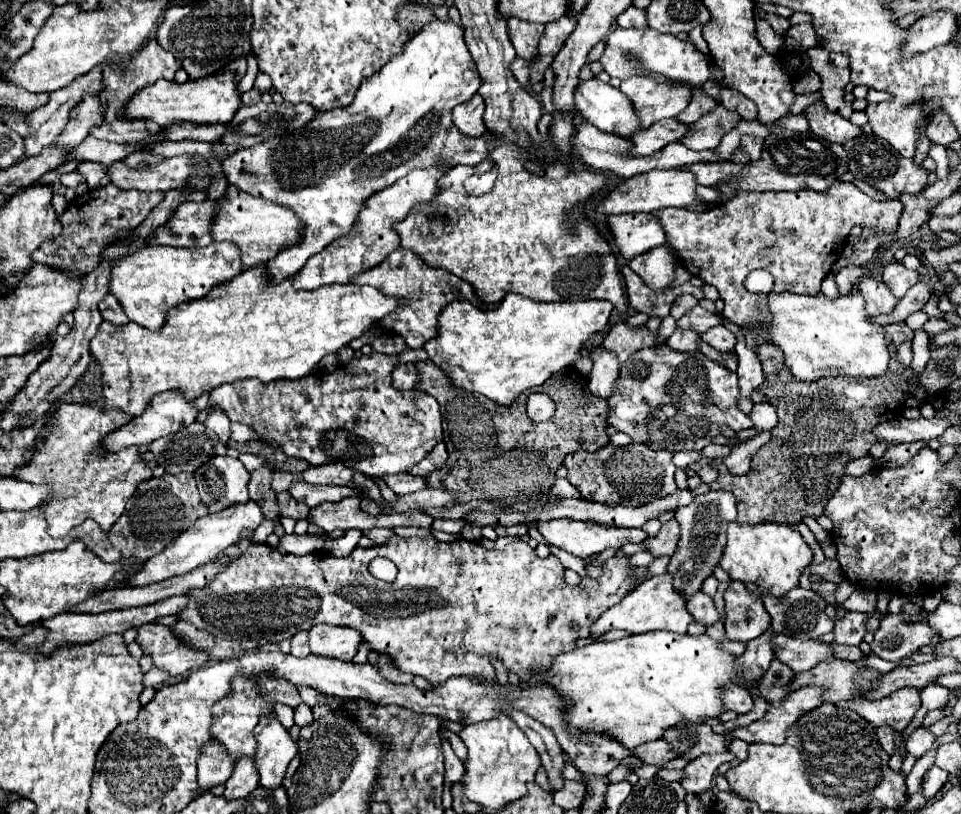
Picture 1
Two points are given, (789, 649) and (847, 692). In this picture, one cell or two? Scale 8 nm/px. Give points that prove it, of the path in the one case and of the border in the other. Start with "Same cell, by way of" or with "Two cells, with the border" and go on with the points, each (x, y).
Two cells, with the border (795, 674), (799, 672), (811, 671), (811, 668), (814, 668), (819, 662), (822, 662), (823, 660), (833, 659), (834, 657)

